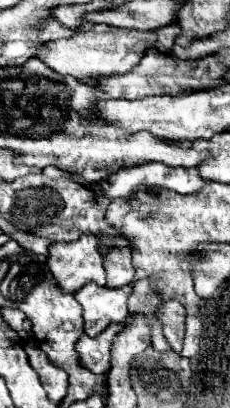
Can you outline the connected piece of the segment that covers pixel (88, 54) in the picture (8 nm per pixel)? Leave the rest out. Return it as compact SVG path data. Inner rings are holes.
M96 24L90 32L76 32L68 40L56 40L56 42L48 42L40 46L36 56L48 68L52 68L54 72L62 76L74 76L78 80L116 76L116 74L126 74L132 68L136 68L148 48L166 48L164 54L170 54L172 40L178 34L182 34L180 26L164 26L154 32L136 32L136 30L116 28L110 24Z

